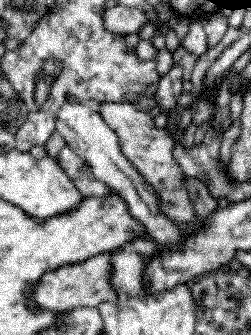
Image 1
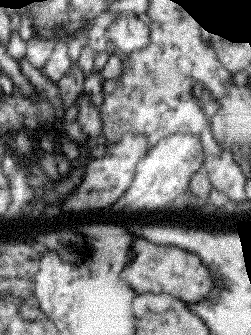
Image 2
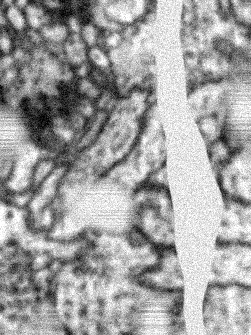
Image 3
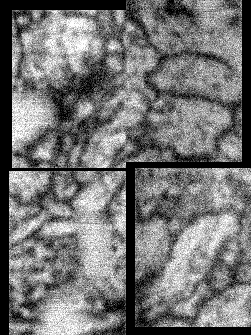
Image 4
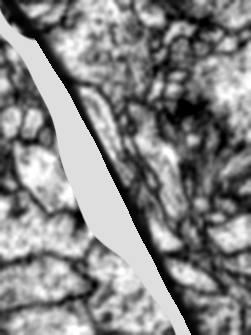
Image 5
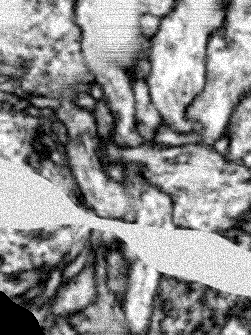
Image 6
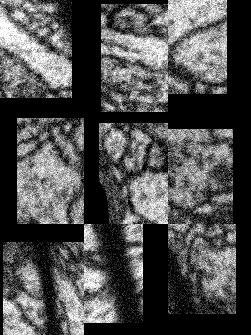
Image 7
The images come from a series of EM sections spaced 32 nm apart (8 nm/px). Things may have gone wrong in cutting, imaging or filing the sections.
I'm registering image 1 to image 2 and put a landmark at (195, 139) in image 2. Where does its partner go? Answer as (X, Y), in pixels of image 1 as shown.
(60, 105)

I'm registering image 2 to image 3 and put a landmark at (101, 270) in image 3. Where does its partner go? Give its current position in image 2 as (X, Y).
(88, 265)

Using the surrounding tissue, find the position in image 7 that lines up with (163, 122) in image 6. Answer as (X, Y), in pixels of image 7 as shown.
(32, 326)

